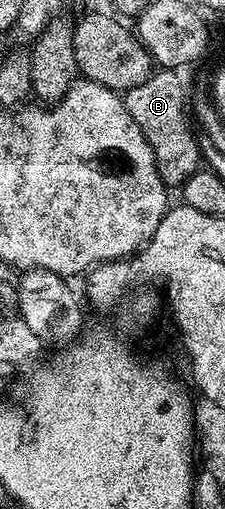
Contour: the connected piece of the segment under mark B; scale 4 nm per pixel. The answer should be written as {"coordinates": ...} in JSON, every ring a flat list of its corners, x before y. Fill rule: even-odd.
{"coordinates":[[161,68,153,72,146,83,138,83,138,87,123,94,126,111,130,111,142,135,146,135,156,160,158,175,168,187,183,186,184,181,190,179,190,175,194,175,202,165,197,134,192,133,194,125,186,108,186,89,180,86,180,75,179,72]]}

